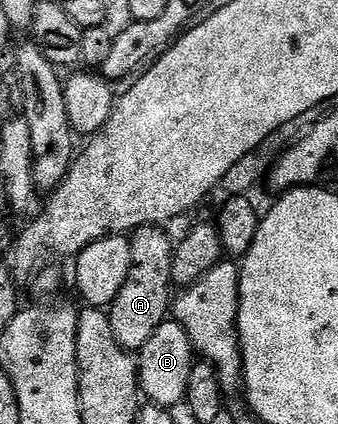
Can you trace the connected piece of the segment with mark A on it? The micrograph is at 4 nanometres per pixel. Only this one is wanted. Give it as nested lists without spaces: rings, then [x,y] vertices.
[[[160,226],[137,228],[130,236],[130,274],[118,290],[118,298],[110,306],[108,317],[114,326],[114,338],[129,350],[138,350],[150,342],[150,334],[158,330],[163,320],[169,319],[170,305],[174,300],[172,283],[172,250],[174,240]]]

